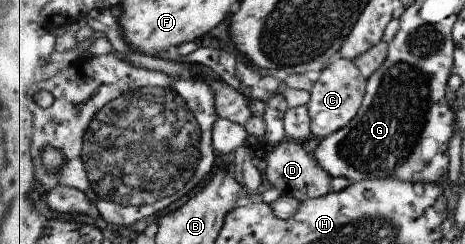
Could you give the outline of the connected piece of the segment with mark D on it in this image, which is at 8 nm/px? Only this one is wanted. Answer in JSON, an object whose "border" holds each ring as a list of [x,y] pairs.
{"border":[[[290,138],[275,146],[265,157],[267,161],[264,177],[266,185],[278,188],[281,195],[295,196],[301,201],[327,196],[333,190],[332,174],[317,162],[314,155],[307,154],[302,147],[300,141],[293,141]]]}

